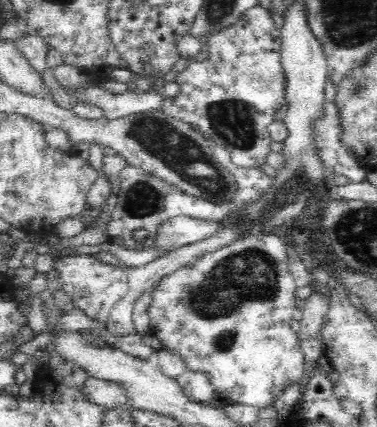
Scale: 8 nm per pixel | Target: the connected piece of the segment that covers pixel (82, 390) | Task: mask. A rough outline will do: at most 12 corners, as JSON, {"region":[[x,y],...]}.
{"region":[[88,376],[79,395],[100,406],[126,404],[117,383]]}

